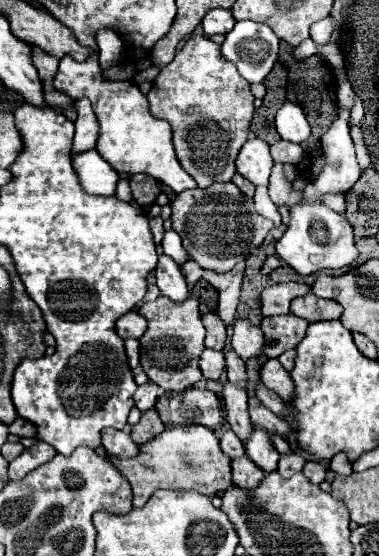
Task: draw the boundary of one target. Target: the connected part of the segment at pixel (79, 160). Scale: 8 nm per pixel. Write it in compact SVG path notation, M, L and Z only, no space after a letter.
M89 150L73 156L73 168L79 176L85 192L95 196L113 196L119 174L109 166L107 160L99 156L97 150Z

